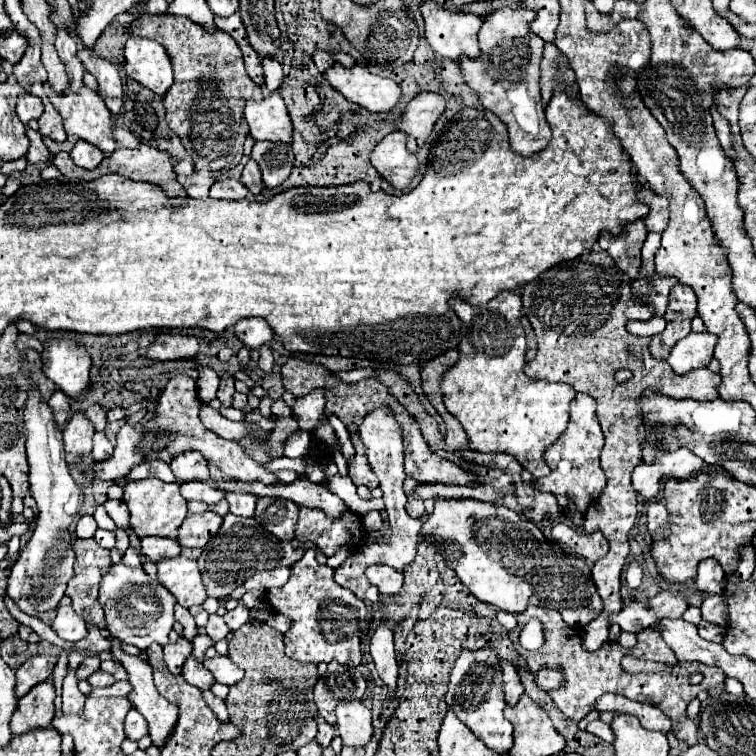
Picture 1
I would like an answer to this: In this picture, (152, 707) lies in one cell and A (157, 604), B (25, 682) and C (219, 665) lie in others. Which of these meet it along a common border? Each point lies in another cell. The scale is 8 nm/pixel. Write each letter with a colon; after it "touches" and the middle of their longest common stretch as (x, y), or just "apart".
A: touches (116, 638)
B: apart
C: apart

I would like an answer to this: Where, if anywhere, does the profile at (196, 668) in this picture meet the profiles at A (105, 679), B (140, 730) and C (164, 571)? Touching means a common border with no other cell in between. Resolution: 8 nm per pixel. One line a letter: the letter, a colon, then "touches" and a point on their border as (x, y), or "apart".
A: apart
B: apart
C: apart

